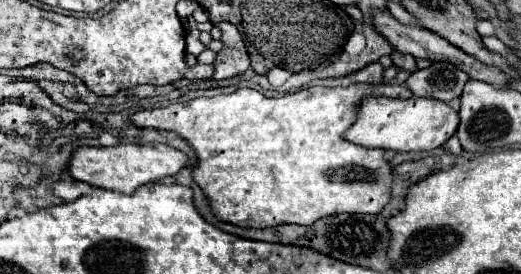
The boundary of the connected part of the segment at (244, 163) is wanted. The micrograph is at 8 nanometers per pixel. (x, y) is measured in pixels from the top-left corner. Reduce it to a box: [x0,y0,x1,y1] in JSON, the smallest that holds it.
[131,84,411,228]

